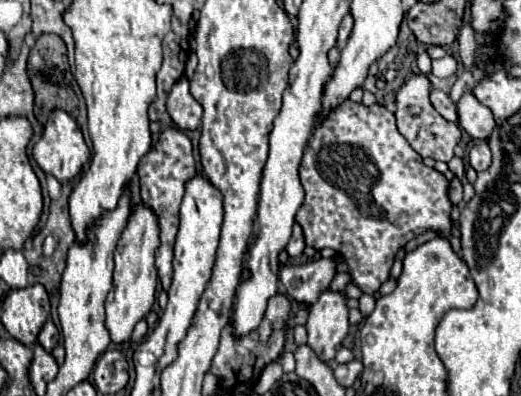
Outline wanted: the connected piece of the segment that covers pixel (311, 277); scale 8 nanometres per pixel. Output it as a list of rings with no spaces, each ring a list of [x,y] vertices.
[[[334,255],[330,259],[310,259],[302,265],[280,265],[278,275],[282,285],[286,287],[286,293],[294,301],[302,301],[306,305],[312,305],[322,291],[326,291],[336,275],[336,267],[344,261],[344,257]]]

